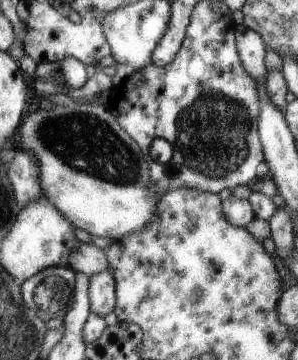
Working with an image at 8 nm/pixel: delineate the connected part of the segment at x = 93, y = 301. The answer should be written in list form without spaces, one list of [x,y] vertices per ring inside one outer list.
[[[102,271],[89,277],[88,303],[90,313],[102,317],[113,312],[115,307],[115,282],[110,272]]]

